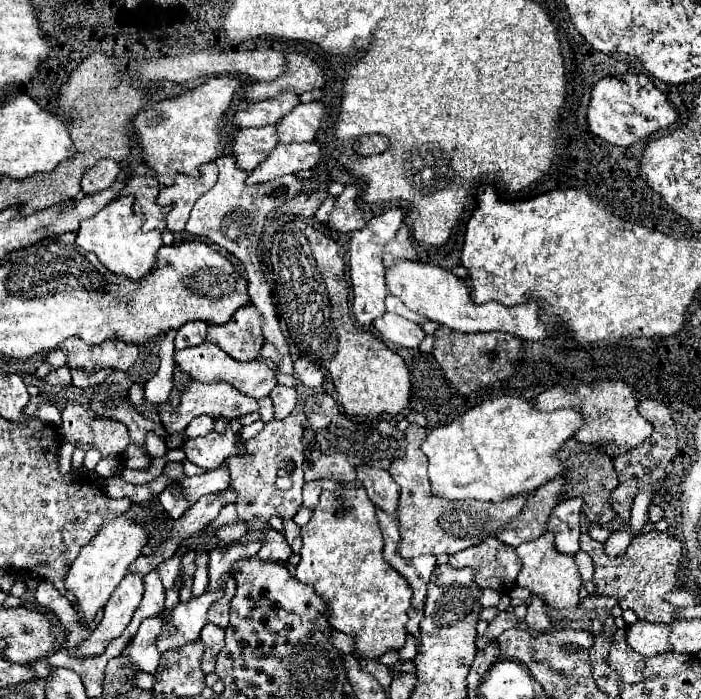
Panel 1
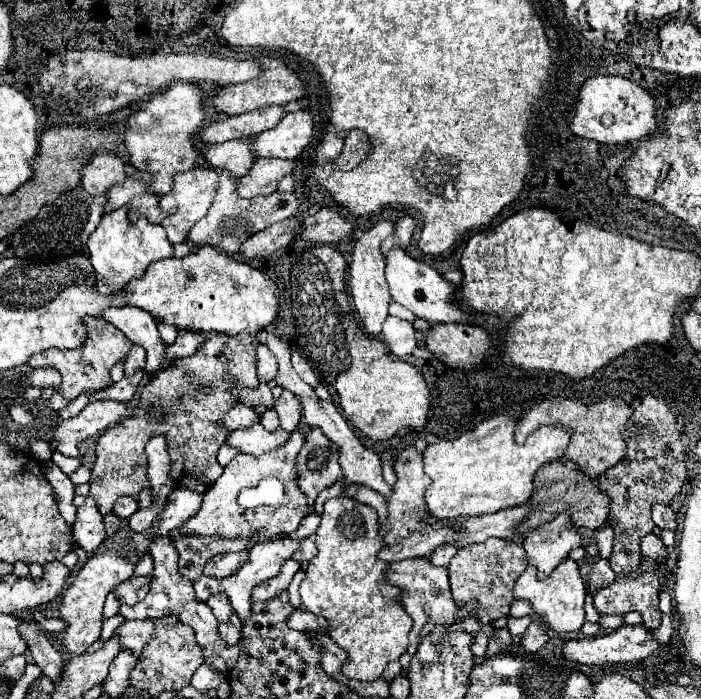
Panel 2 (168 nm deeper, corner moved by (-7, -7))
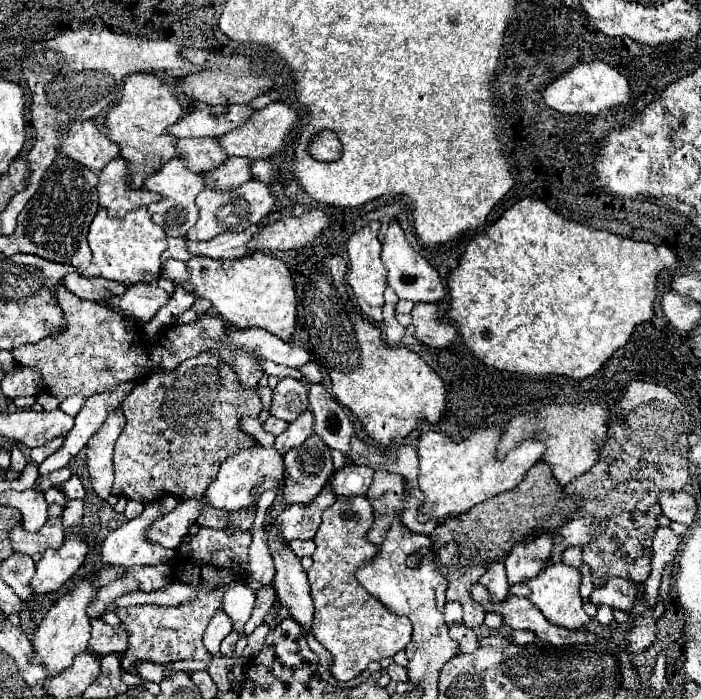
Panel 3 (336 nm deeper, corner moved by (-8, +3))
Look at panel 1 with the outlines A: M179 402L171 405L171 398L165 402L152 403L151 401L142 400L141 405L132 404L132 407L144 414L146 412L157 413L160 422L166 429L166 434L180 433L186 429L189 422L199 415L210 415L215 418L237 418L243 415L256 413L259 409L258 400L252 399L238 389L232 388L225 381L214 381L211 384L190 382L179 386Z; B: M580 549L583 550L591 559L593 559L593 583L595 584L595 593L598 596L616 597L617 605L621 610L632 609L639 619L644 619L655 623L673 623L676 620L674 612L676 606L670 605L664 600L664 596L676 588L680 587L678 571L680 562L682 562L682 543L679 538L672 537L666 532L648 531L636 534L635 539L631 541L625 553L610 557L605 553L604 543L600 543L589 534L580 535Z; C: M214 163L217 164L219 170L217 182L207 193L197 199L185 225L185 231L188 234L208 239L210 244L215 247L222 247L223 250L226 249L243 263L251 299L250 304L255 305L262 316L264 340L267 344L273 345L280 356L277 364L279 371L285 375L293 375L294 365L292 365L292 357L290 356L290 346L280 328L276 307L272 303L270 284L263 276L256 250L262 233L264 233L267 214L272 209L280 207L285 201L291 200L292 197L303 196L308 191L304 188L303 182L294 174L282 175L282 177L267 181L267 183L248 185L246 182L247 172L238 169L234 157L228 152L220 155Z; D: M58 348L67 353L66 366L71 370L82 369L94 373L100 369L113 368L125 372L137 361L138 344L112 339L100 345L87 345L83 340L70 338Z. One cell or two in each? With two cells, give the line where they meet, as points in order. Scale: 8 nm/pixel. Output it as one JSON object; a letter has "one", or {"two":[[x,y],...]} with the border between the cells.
{"A":"one","B":"one","C":"one","D":"one"}

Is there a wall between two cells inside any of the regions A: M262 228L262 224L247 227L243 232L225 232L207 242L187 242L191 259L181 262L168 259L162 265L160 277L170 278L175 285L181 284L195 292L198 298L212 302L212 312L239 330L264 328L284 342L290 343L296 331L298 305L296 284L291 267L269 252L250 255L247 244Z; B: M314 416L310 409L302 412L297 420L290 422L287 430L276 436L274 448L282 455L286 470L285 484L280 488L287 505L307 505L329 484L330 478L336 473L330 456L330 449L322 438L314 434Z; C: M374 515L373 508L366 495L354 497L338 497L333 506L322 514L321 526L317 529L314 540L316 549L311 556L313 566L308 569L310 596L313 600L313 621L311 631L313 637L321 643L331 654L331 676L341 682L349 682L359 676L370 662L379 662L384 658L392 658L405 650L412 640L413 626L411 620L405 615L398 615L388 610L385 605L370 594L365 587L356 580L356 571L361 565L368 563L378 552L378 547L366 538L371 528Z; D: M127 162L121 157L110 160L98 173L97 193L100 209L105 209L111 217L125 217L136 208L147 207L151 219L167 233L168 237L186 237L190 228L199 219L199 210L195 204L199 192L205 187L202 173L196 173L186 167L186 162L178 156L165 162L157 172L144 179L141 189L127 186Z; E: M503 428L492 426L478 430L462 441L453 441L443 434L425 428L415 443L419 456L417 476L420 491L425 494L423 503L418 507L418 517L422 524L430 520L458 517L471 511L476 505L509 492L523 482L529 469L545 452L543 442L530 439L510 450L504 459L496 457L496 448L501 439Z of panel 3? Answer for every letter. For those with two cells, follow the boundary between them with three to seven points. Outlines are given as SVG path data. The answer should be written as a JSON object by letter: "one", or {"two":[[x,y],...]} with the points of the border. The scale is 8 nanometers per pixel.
{"A":{"two":[[249,254],[234,259],[215,259],[203,256],[191,257]]},"B":{"two":[[313,432],[304,442],[291,447],[282,455]]},"C":"one","D":{"two":[[141,187],[155,192],[160,198],[146,206]]},"E":"one"}

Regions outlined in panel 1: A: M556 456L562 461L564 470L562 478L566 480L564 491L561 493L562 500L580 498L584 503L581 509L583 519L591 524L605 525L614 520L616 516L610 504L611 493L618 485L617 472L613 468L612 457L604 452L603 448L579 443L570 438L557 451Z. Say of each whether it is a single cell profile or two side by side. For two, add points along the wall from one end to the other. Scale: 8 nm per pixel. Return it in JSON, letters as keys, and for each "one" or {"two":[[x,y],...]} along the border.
{"A":"one"}

